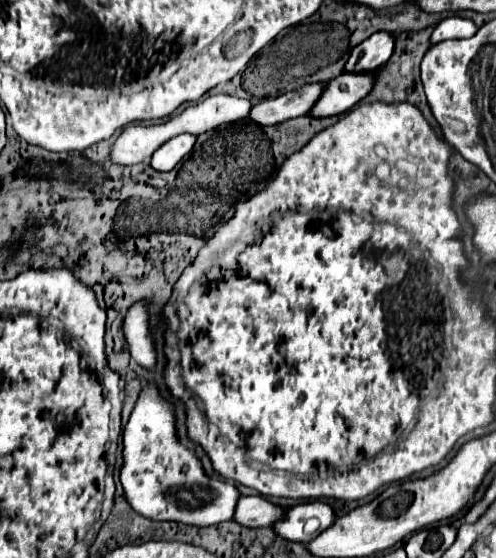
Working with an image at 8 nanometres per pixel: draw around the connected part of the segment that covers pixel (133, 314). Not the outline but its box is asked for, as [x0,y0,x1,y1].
[125,303,155,367]

